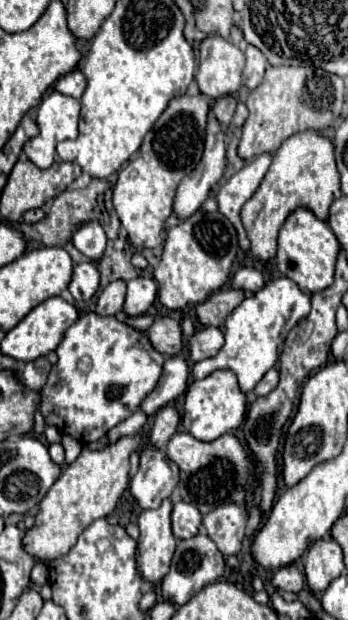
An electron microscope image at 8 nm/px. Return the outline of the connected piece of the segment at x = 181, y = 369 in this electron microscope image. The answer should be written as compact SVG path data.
M168 356L156 388L146 396L140 410L146 416L152 416L156 410L178 398L186 390L186 382L188 382L188 362L184 360L184 356Z

